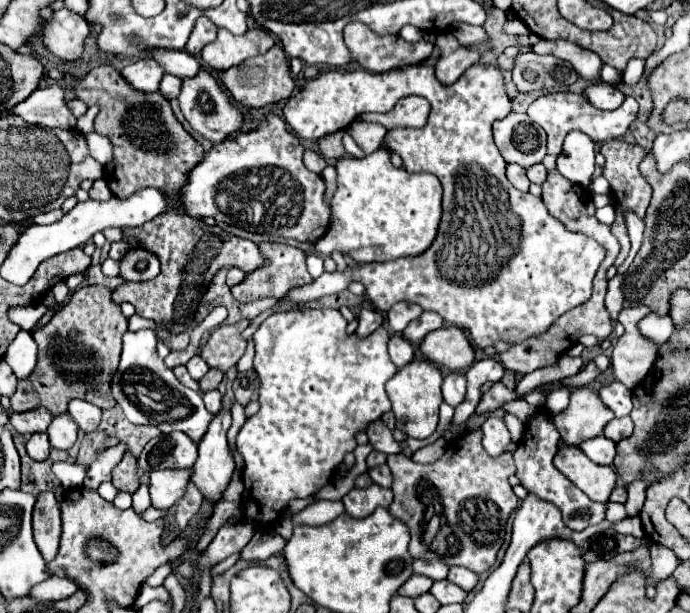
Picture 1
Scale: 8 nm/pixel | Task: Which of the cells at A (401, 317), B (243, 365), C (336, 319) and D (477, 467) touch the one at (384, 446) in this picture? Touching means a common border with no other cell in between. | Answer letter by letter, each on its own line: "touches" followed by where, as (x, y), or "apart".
A: apart
B: apart
C: touches (371, 422)
D: touches (394, 453)

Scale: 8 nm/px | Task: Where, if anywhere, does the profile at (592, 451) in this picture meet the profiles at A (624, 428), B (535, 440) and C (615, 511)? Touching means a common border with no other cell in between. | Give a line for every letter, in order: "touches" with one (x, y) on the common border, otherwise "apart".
A: touches (609, 438)
B: apart
C: apart

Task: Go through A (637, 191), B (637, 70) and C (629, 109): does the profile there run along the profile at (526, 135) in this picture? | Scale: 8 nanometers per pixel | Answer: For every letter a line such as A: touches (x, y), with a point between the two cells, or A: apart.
A: apart
B: apart
C: touches (542, 130)

